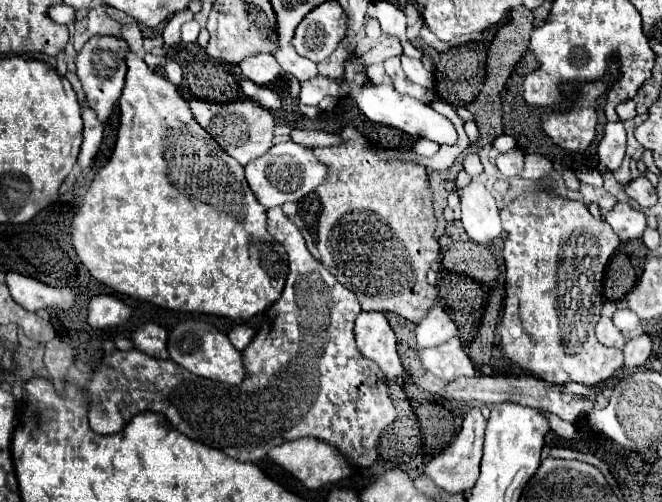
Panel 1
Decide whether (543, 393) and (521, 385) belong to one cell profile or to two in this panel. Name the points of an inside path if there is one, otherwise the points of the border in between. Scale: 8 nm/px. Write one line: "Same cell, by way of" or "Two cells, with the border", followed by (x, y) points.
Same cell, by way of (532, 391)

